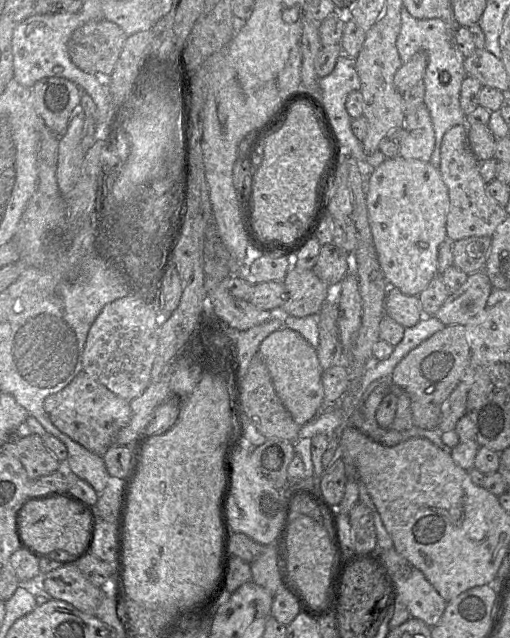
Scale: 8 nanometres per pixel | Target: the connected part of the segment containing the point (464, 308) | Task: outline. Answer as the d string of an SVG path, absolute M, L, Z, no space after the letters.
M484 270L468 275L464 284L451 292L435 317L444 325L466 323L487 307L493 287Z

